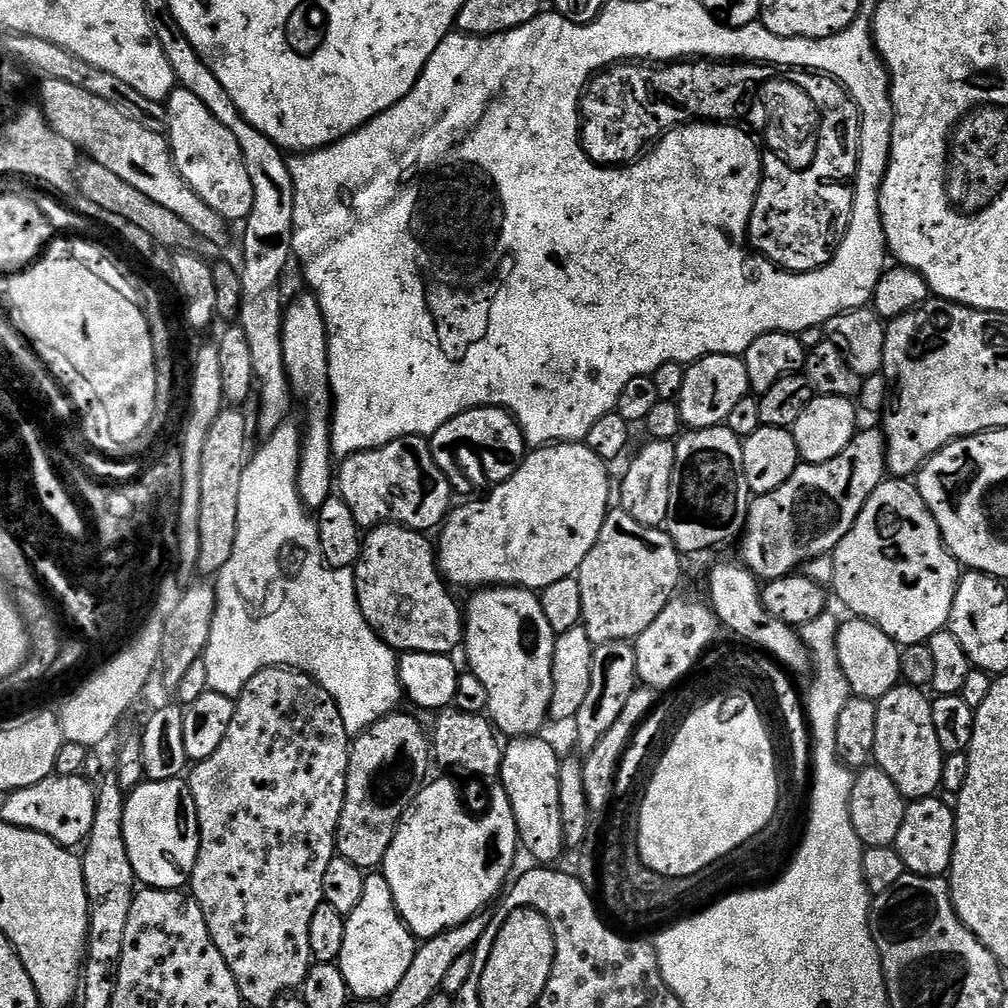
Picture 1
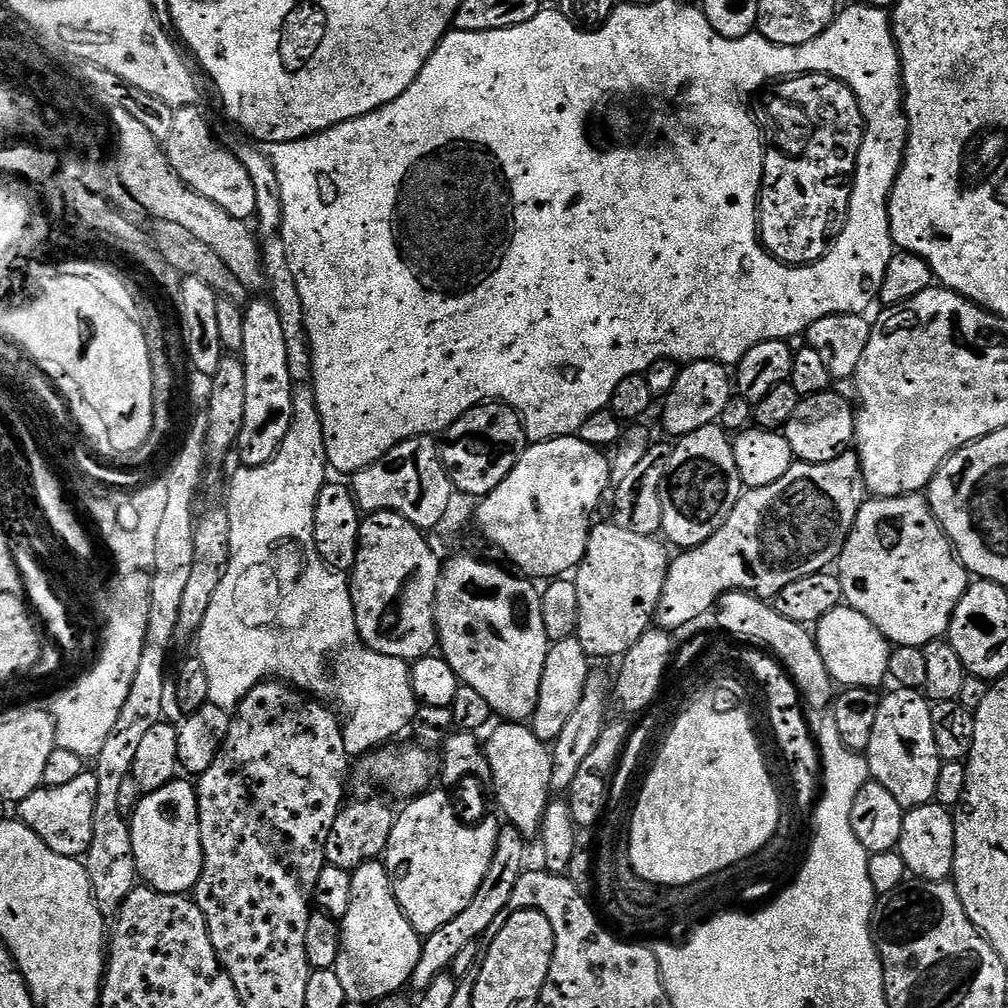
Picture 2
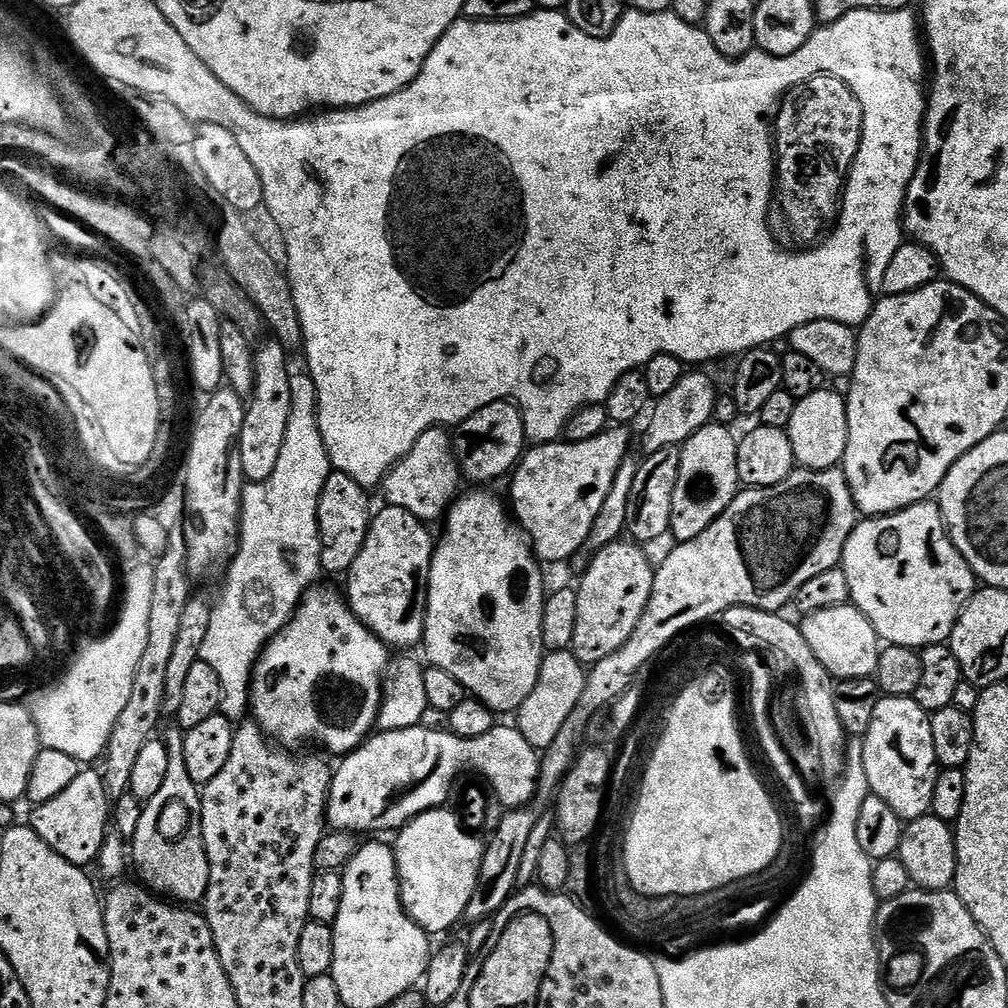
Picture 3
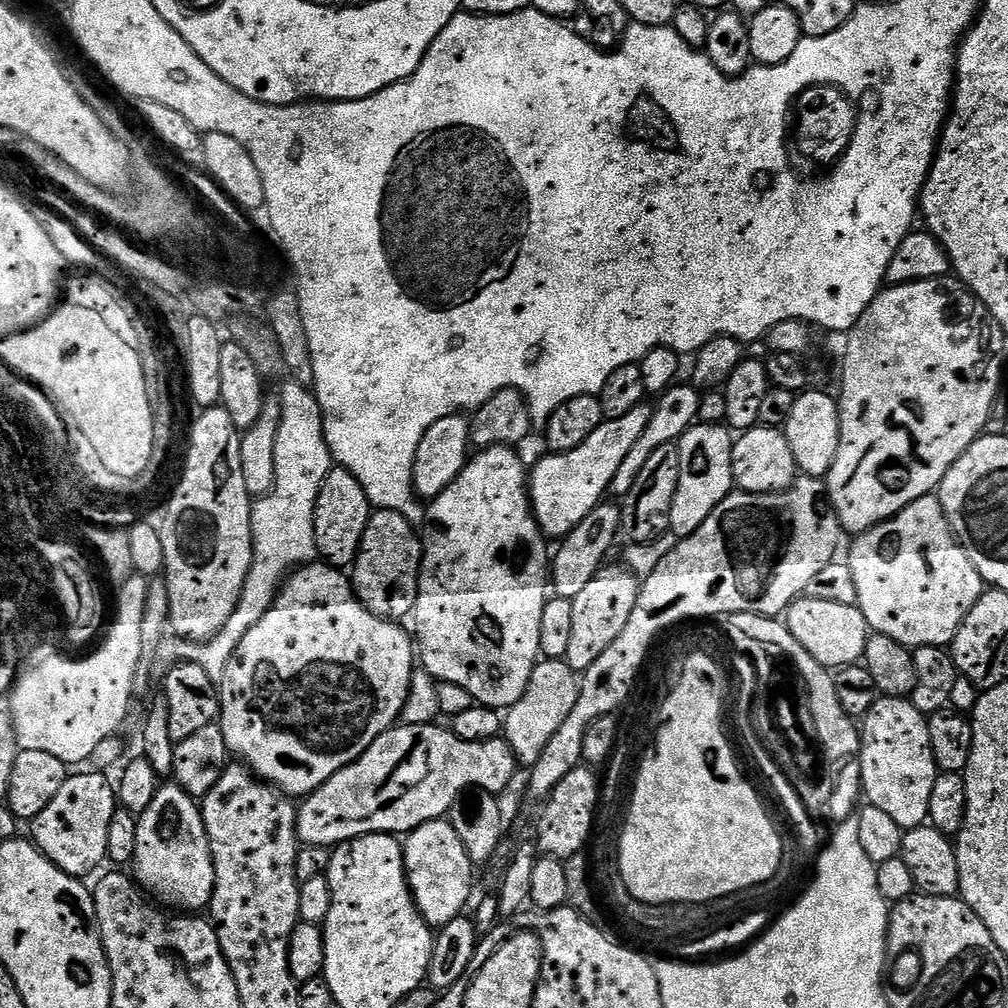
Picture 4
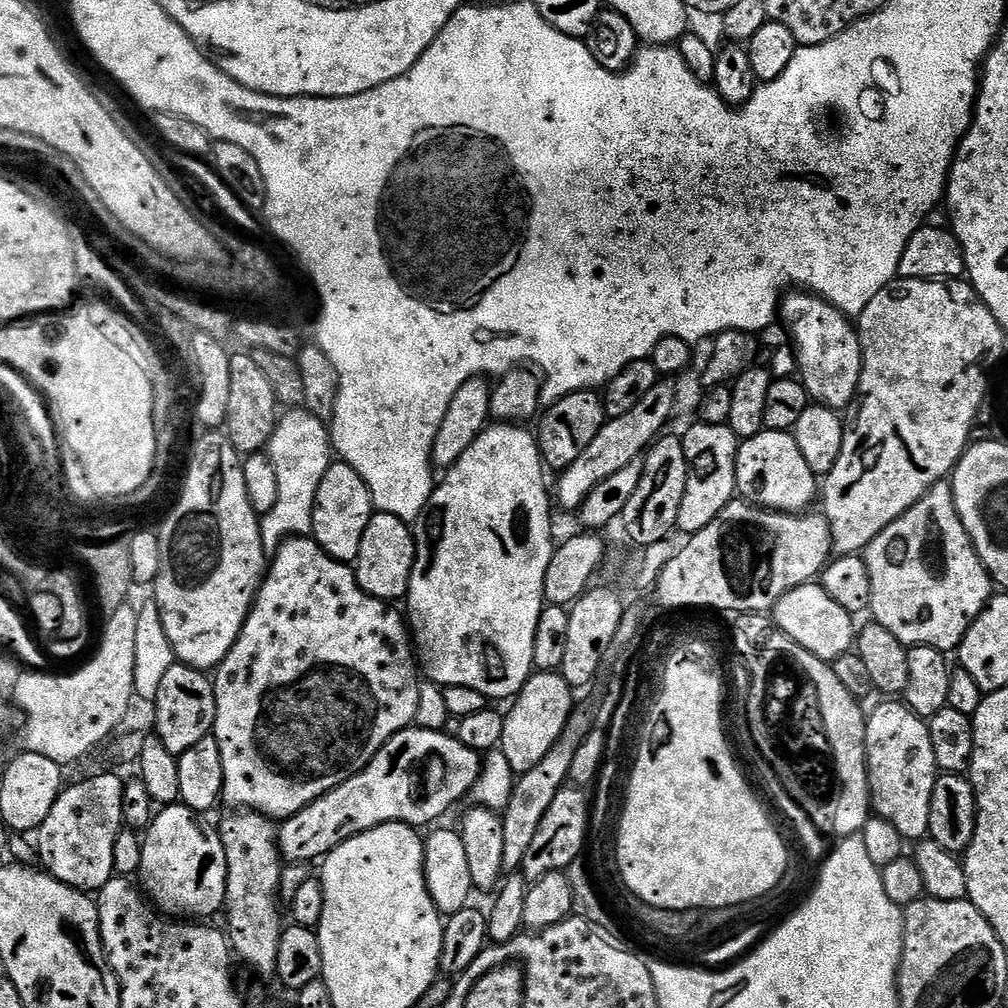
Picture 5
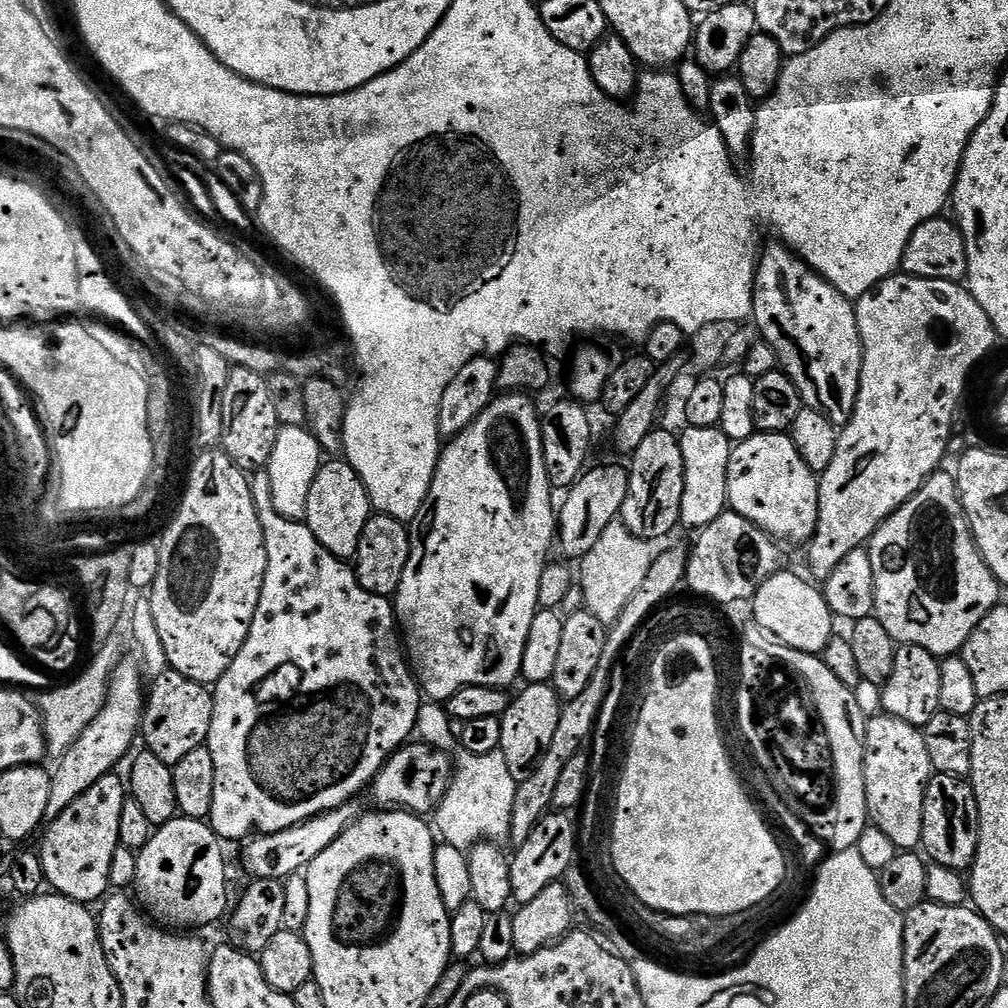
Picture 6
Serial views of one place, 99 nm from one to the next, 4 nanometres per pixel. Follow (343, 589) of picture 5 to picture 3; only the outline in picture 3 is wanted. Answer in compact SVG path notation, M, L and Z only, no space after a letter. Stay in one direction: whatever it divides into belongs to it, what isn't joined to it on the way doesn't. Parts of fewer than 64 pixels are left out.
M313 586L309 588L300 607L296 609L295 616L289 620L284 629L279 632L275 638L264 645L264 651L256 660L256 666L252 669L252 683L250 685L250 716L261 732L268 737L269 741L275 742L280 746L292 746L288 744L321 744L323 751L328 754L340 752L347 754L355 752L369 736L373 735L380 719L380 706L384 703L384 693L386 691L386 679L384 675L388 672L388 655L390 649L387 644L382 643L378 637L368 627L353 614L348 607L348 601L343 595L331 592L328 588Z

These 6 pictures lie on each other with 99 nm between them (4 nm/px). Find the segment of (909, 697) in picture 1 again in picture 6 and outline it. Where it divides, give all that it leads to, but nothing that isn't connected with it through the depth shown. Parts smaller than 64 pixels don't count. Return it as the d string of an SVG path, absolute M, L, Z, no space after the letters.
M887 714L871 717L864 739L866 806L871 827L883 830L898 850L916 850L922 844L922 810L926 786L934 775L930 754L926 754L924 733L902 718Z

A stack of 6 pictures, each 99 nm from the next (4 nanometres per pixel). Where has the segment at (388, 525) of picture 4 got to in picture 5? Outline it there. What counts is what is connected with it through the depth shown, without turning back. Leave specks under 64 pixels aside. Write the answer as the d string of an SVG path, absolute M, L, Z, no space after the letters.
M373 511L370 526L366 526L366 534L362 534L362 546L358 546L358 558L354 562L358 586L368 596L379 600L403 601L408 594L415 557L416 537L409 521L394 514Z

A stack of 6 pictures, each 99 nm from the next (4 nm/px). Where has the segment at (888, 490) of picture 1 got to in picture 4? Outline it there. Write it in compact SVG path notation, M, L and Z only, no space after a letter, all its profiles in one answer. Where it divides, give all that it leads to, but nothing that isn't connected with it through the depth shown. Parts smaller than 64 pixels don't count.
M929 494L918 498L913 504L907 504L897 516L891 516L889 520L884 520L881 524L875 524L869 532L859 533L857 540L860 541L853 546L852 553L846 556L846 563L854 574L854 583L858 585L856 604L861 614L866 618L869 629L872 632L886 634L890 638L894 638L894 642L902 642L913 650L917 648L944 648L951 645L952 639L956 637L962 622L966 618L966 614L970 614L970 610L974 610L974 602L978 602L978 598L986 591L986 585L984 579L978 574L974 562L970 562L966 550L956 539L955 534L952 533L952 528L948 524L946 514L940 505L939 495Z

